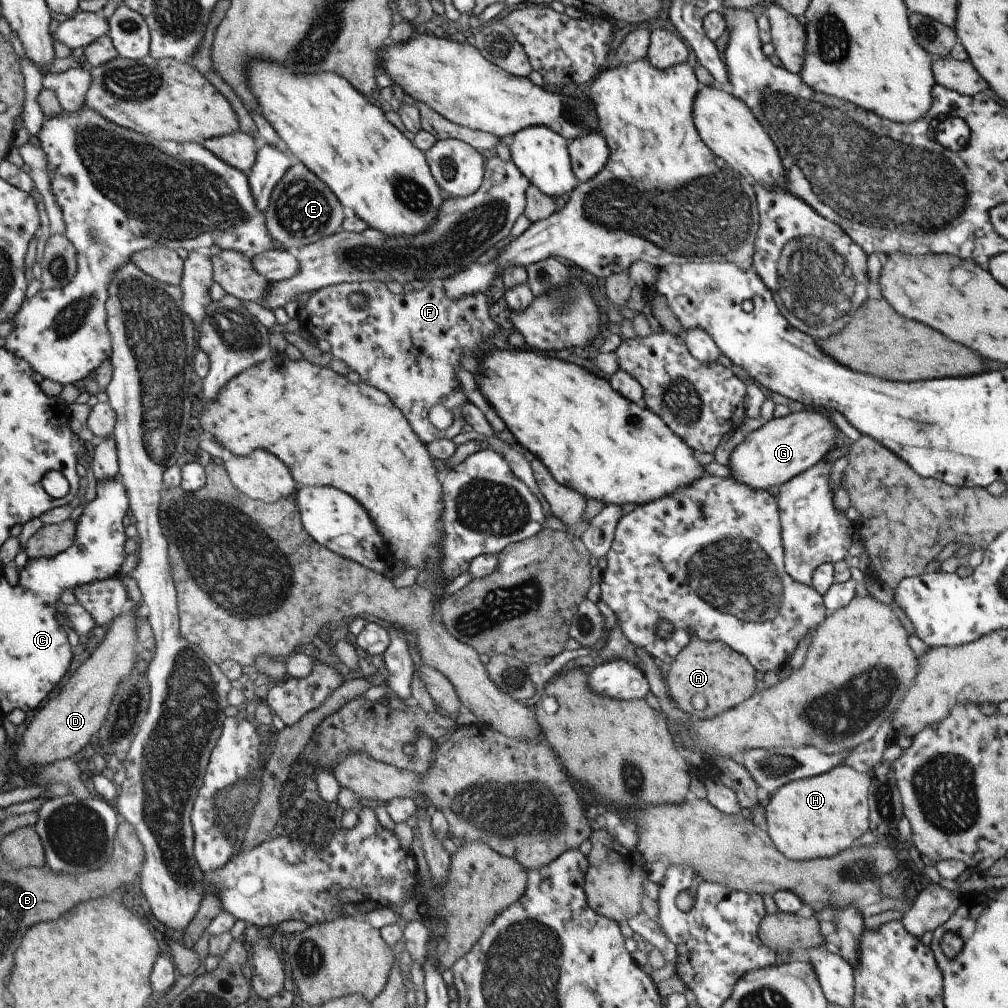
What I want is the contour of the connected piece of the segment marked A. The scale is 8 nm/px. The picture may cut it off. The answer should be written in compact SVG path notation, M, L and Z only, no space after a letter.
M719 641L688 642L670 662L665 676L666 692L685 714L704 719L725 712L747 700L755 688L754 668L742 654Z

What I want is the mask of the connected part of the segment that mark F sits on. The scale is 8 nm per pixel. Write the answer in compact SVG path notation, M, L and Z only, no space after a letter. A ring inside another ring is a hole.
M361 281L329 285L317 289L305 302L305 304L303 304L301 307L298 307L296 310L295 318L298 320L300 328L306 330L315 340L326 340L329 343L330 353L332 354L333 358L343 360L343 362L345 362L345 364L347 364L347 366L349 367L349 370L357 372L361 382L365 383L366 385L372 386L377 390L380 390L381 392L383 392L383 394L385 394L385 396L388 396L389 400L394 404L395 407L399 409L399 412L401 412L401 414L405 417L405 420L411 427L413 434L415 434L415 436L417 436L417 438L419 438L419 440L423 444L437 439L449 440L450 438L453 438L453 436L458 434L461 430L461 426L465 424L460 408L462 407L462 404L467 401L467 398L465 395L462 394L457 379L453 376L454 370L462 369L462 367L459 365L459 356L461 356L461 354L470 354L475 356L475 358L477 359L479 357L479 354L482 353L482 351L479 350L479 342L481 342L481 340L482 342L486 341L487 339L489 340L488 336L490 335L491 338L491 336L495 333L495 330L497 330L497 324L495 324L494 321L491 320L489 314L487 313L487 303L485 301L485 295L483 295L482 292L474 292L473 294L466 294L465 296L462 296L458 299L450 299L444 293L442 283L435 284L431 282L426 283L421 291L412 290L407 293L403 291L402 293L398 294L390 292L389 289L387 289L385 283L379 281ZM357 291L361 291L363 294L366 294L367 297L366 304L360 309L351 308L348 301L349 294ZM436 404L443 404L443 406L445 406L445 408L447 408L447 410L450 410L451 414L453 414L453 422L451 423L451 426L449 426L449 428L446 428L445 430L437 430L437 428L433 428L433 426L431 426L431 422L429 422L429 419L425 416L428 410Z

